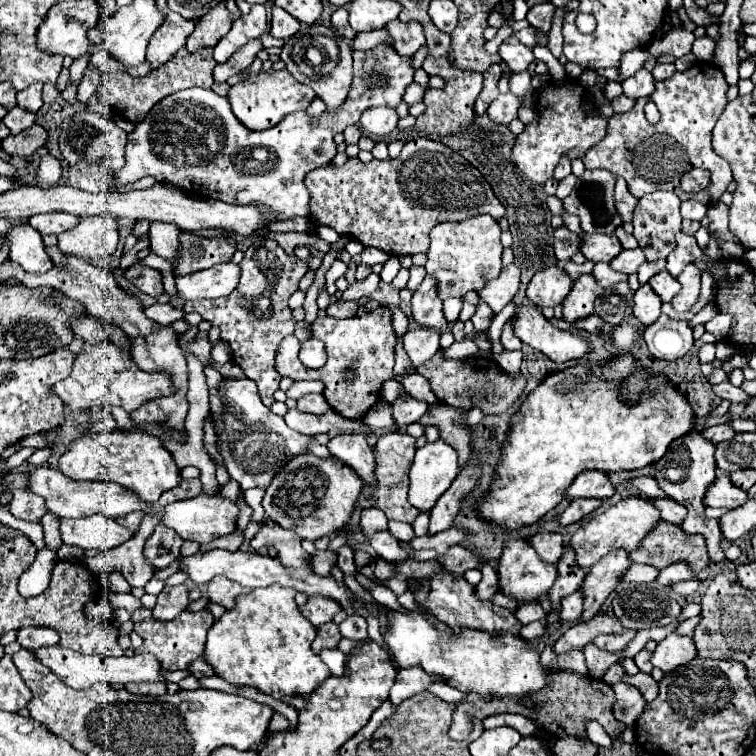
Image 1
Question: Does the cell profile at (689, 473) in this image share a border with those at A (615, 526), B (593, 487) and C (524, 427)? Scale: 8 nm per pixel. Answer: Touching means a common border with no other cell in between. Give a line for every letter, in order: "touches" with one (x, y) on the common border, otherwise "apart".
A: apart
B: apart
C: touches (670, 443)

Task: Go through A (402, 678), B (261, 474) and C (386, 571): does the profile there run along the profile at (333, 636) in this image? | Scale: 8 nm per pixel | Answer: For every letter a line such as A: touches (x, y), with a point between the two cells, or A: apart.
A: apart
B: apart
C: apart

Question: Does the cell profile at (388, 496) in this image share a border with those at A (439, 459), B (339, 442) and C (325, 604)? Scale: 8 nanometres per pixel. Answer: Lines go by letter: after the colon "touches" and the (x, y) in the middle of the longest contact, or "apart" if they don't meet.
A: touches (408, 484)
B: touches (374, 464)
C: apart

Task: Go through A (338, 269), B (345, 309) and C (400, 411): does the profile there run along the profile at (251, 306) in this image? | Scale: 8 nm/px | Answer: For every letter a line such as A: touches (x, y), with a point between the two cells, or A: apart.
A: apart
B: apart
C: apart

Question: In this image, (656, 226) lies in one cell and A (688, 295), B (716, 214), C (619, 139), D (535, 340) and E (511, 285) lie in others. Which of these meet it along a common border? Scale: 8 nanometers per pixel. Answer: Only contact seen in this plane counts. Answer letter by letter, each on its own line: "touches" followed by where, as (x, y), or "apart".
A: apart
B: apart
C: touches (658, 190)
D: apart
E: apart

